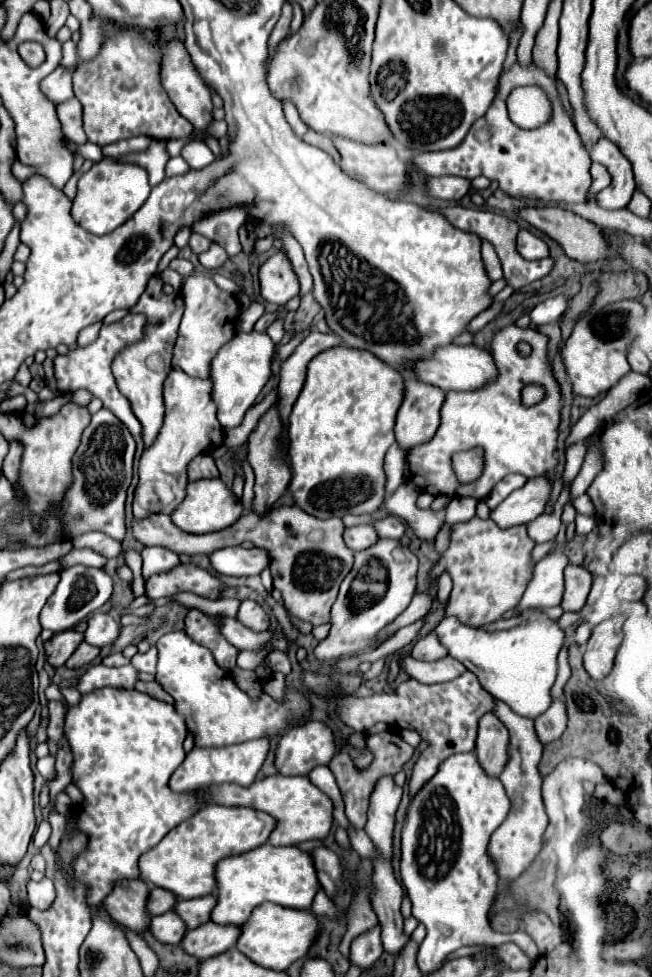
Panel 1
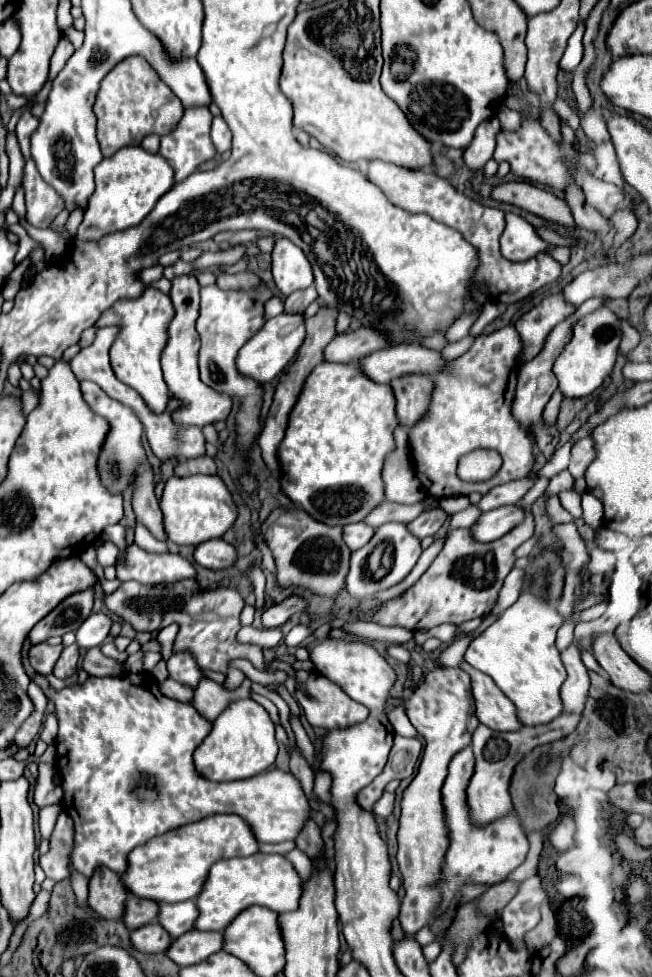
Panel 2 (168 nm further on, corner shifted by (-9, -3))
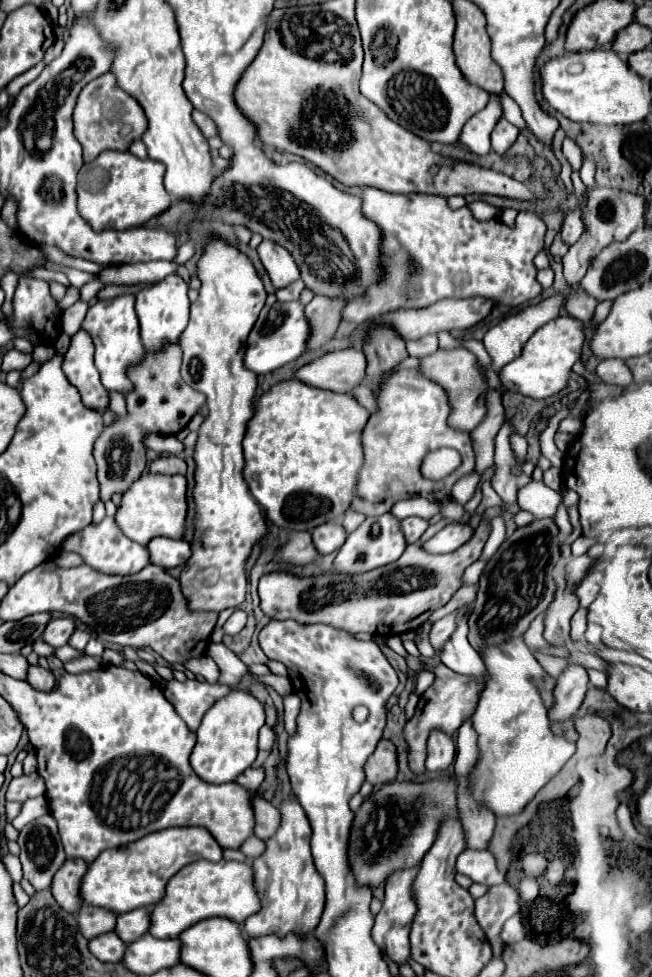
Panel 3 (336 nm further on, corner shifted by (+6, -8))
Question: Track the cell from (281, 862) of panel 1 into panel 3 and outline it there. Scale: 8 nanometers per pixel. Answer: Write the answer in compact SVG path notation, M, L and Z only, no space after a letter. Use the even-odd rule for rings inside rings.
M201 860L187 864L169 880L165 898L151 910L149 934L167 940L177 938L181 932L185 932L185 928L191 928L193 924L213 916L225 916L229 920L237 920L239 924L243 924L257 910L261 910L261 898L255 888L251 864L233 860L221 862Z

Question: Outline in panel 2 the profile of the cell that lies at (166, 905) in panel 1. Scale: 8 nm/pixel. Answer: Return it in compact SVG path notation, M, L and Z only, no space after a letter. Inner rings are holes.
M128 895L124 903L124 915L122 923L132 931L136 927L142 927L146 923L152 923L156 917L156 905L158 903L148 903L148 899L136 899L134 895Z

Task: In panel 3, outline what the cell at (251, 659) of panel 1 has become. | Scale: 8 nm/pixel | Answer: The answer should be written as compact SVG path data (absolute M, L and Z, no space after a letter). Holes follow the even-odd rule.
M185 680L185 682L161 682L163 696L173 704L177 714L185 720L185 724L195 732L201 724L201 718L205 712L215 704L215 700L221 700L231 692L225 684L209 684L199 680Z

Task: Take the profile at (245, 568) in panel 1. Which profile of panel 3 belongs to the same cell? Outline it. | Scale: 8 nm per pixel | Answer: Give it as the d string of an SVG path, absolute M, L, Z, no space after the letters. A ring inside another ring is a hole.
M155 538L147 546L151 554L151 562L169 570L175 566L183 566L185 560L191 556L191 544L185 540L171 540L171 538Z

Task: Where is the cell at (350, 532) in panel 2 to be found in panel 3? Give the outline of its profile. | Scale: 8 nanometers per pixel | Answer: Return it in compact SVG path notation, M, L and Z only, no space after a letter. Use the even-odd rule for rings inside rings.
M329 522L313 530L313 544L321 554L331 554L331 552L337 552L341 544L345 544L345 536L347 532L341 524Z

